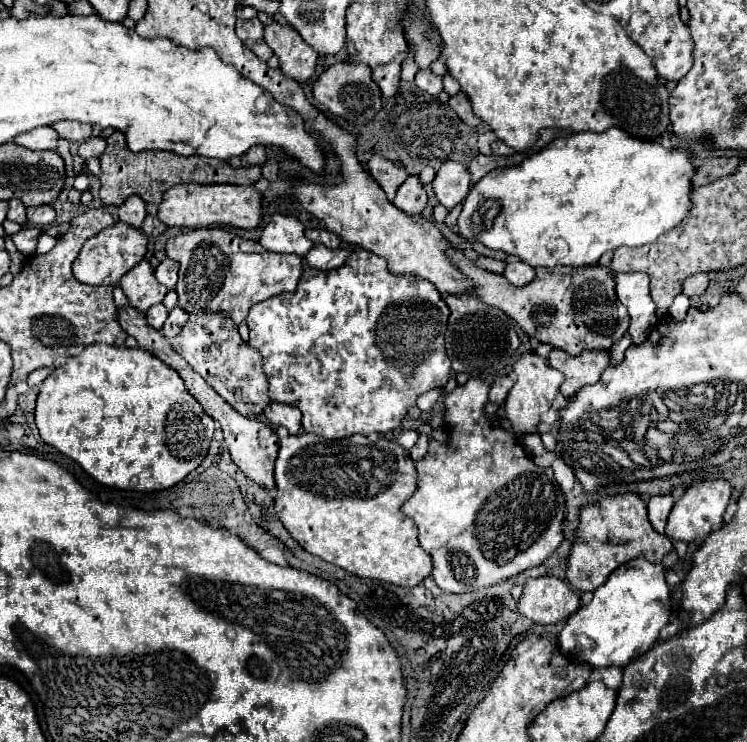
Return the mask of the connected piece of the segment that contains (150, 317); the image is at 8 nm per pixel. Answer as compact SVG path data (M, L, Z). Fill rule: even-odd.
M154 304L148 312L146 312L146 322L156 328L156 330L162 330L164 322L168 318L168 310L164 308L164 304Z

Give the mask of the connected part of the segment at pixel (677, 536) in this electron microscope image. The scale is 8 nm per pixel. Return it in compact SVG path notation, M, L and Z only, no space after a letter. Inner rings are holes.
M726 480L700 482L698 486L690 486L684 492L684 496L674 504L674 510L670 512L670 518L666 524L666 536L672 540L684 540L684 542L706 538L712 530L718 530L722 526L722 514L728 502L730 502L730 484Z

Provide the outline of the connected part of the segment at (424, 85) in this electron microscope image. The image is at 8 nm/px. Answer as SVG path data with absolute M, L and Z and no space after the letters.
M418 70L416 74L416 86L432 96L438 96L442 92L442 76L436 76L432 74L430 70Z

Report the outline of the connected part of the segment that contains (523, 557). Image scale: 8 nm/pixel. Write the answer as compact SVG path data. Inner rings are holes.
M470 378L464 386L456 386L446 398L446 422L450 428L450 444L442 446L430 440L428 454L416 464L418 490L402 506L418 526L418 542L432 556L434 582L452 594L472 592L510 580L534 566L540 566L564 540L564 494L554 480L552 468L540 468L526 454L522 444L504 432L498 424L490 424L484 414L490 386L484 380Z

